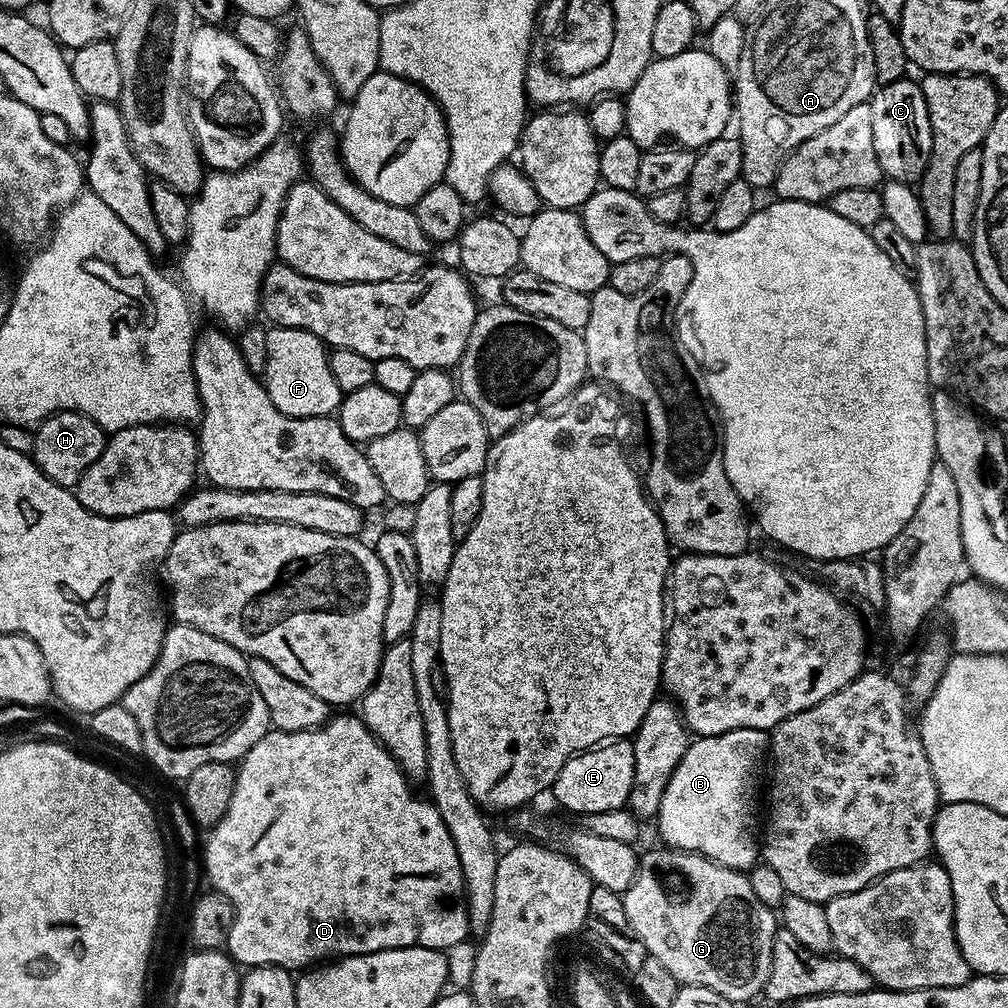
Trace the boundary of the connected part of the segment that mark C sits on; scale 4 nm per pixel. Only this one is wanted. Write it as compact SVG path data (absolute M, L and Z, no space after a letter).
M901 78L883 85L870 101L874 114L874 154L880 163L881 173L889 180L900 180L904 184L919 181L932 149L926 98L919 83L908 79Z

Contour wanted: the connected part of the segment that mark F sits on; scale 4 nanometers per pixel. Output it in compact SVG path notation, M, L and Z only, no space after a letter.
M272 326L266 334L266 366L262 383L270 394L270 402L282 410L287 416L298 418L314 418L315 416L332 416L339 409L342 393L332 373L328 361L330 352L323 340L301 328L282 328Z

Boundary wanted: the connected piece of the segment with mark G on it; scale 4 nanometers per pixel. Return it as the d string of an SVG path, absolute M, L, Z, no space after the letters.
M659 847L639 857L634 882L622 894L626 918L630 918L630 926L646 946L649 957L662 962L681 985L706 986L733 1002L759 997L770 978L774 938L778 931L777 913L758 902L744 872L715 864L696 852Z

